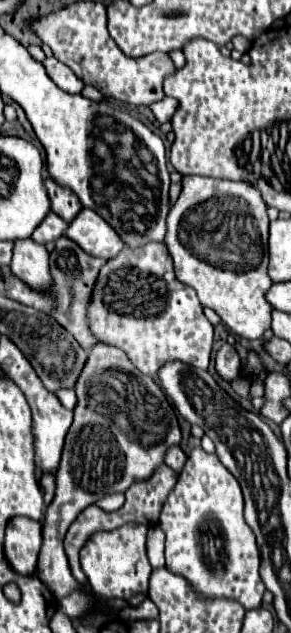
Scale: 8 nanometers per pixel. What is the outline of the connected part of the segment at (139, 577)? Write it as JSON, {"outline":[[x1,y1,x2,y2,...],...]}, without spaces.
{"outline":[[125,524,111,532,97,532,89,536,81,548,81,568,89,578,89,586,105,598,133,598,133,594,147,592,151,566,153,569,165,564,165,534,159,525,149,528,141,524]]}

